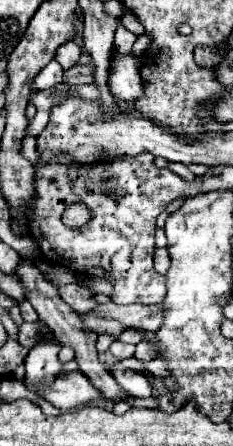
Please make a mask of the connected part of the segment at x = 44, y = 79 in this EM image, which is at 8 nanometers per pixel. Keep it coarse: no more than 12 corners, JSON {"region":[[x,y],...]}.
{"region":[[49,63],[33,81],[37,91],[57,85],[63,67]]}

